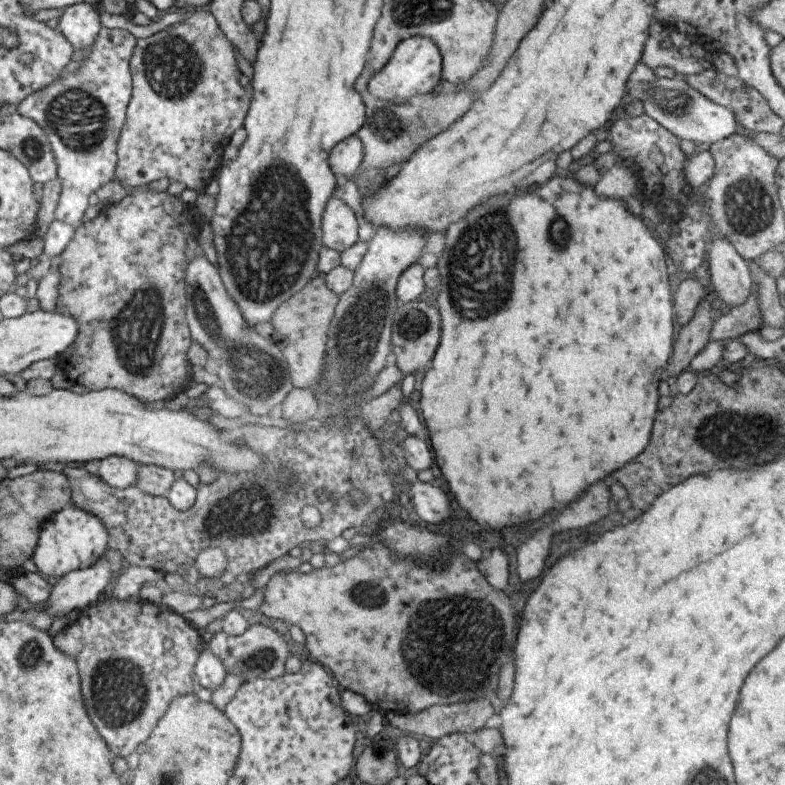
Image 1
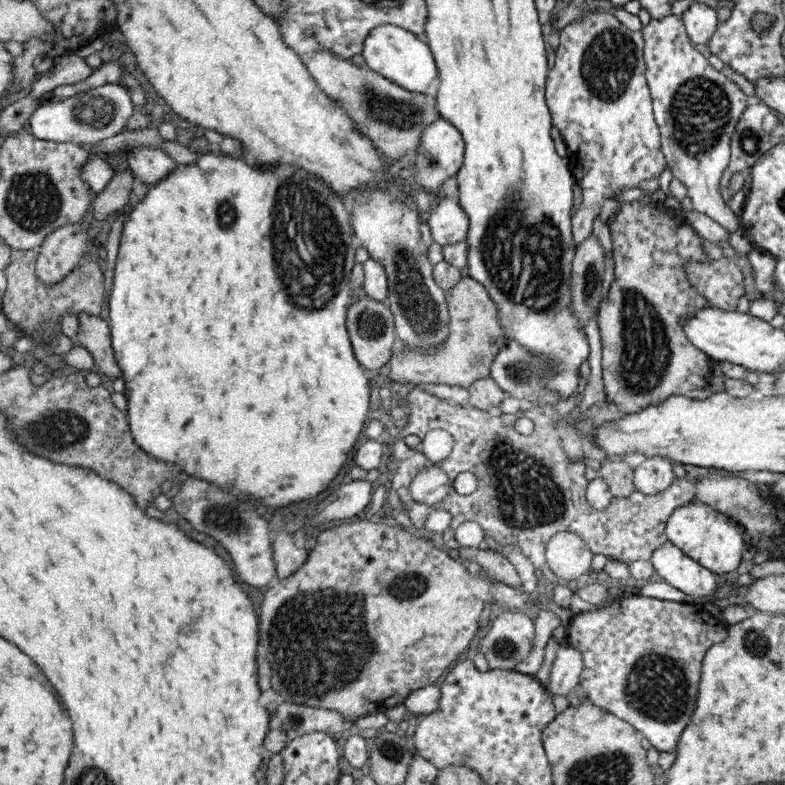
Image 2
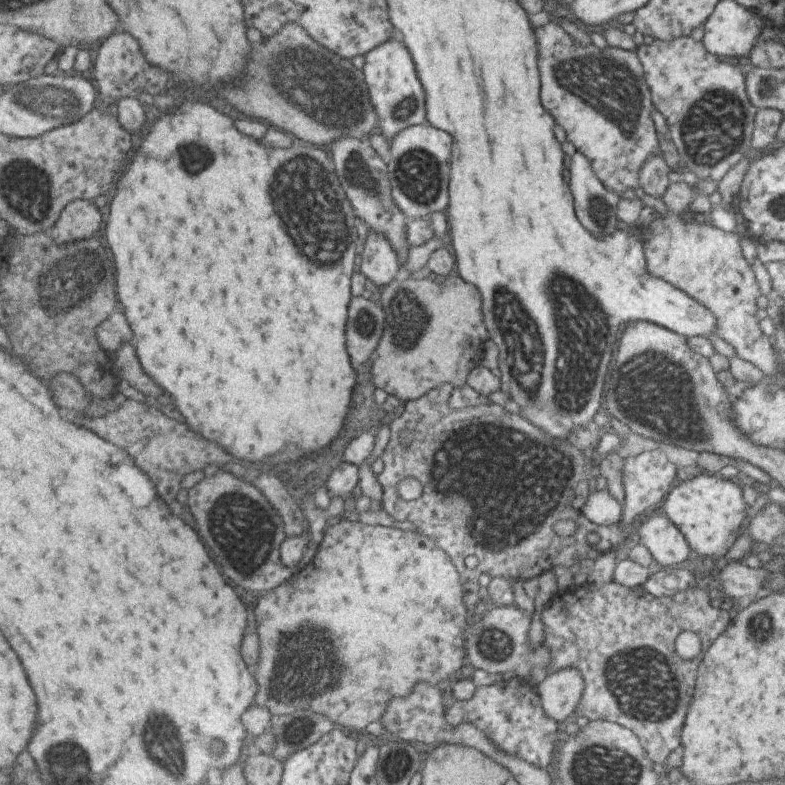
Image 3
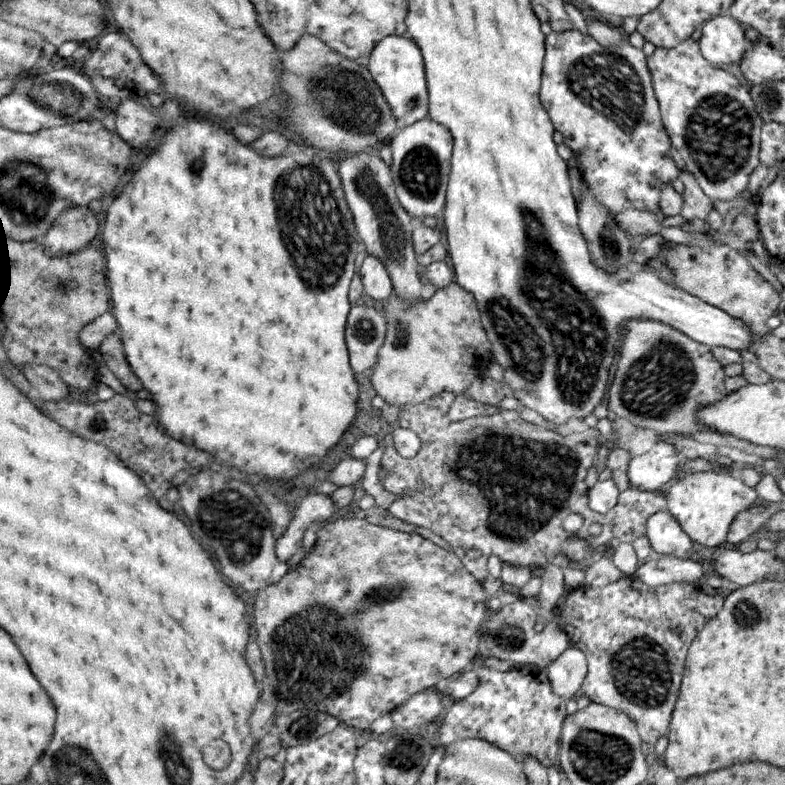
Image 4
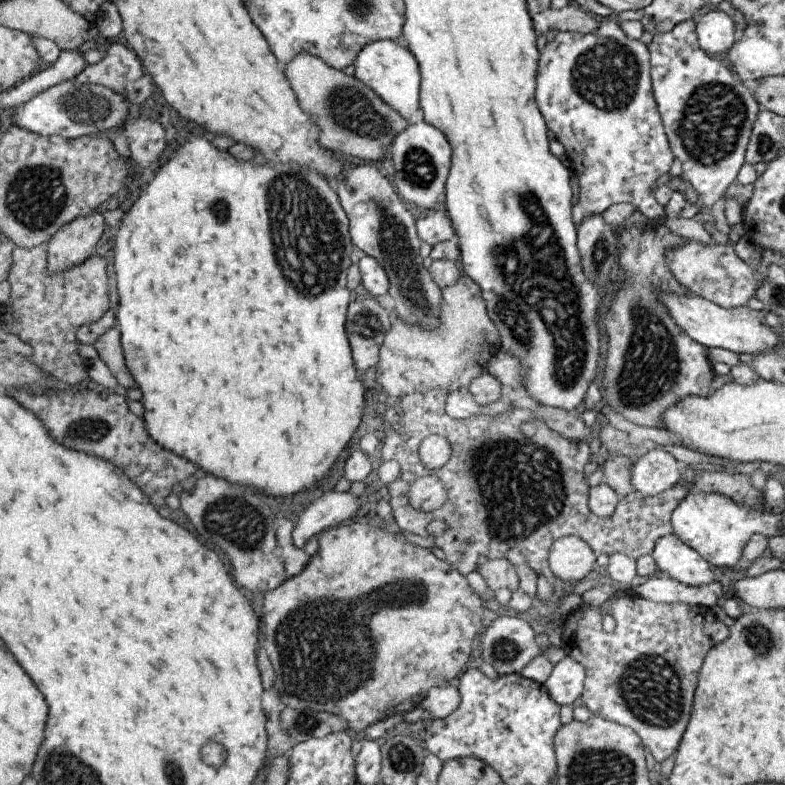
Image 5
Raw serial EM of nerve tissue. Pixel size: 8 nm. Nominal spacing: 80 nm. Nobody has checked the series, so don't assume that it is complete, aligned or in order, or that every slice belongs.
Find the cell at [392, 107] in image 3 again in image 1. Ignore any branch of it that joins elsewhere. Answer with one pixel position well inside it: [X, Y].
[415, 68]

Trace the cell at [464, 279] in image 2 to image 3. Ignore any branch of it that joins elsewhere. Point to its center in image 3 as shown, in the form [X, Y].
[433, 335]

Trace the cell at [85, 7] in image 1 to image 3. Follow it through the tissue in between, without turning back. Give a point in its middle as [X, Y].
[730, 30]

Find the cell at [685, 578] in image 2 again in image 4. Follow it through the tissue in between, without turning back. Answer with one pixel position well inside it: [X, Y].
[668, 539]

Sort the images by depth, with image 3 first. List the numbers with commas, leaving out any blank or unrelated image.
3, 4, 5, 2, 1

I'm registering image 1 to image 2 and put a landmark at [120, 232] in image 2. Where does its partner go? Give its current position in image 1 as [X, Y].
[661, 236]

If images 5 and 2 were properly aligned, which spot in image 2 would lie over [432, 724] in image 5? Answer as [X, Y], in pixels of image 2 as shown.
[419, 720]

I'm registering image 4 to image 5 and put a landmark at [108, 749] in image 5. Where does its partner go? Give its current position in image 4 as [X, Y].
[117, 751]

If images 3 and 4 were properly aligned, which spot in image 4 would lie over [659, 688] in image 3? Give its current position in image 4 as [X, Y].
[651, 672]

